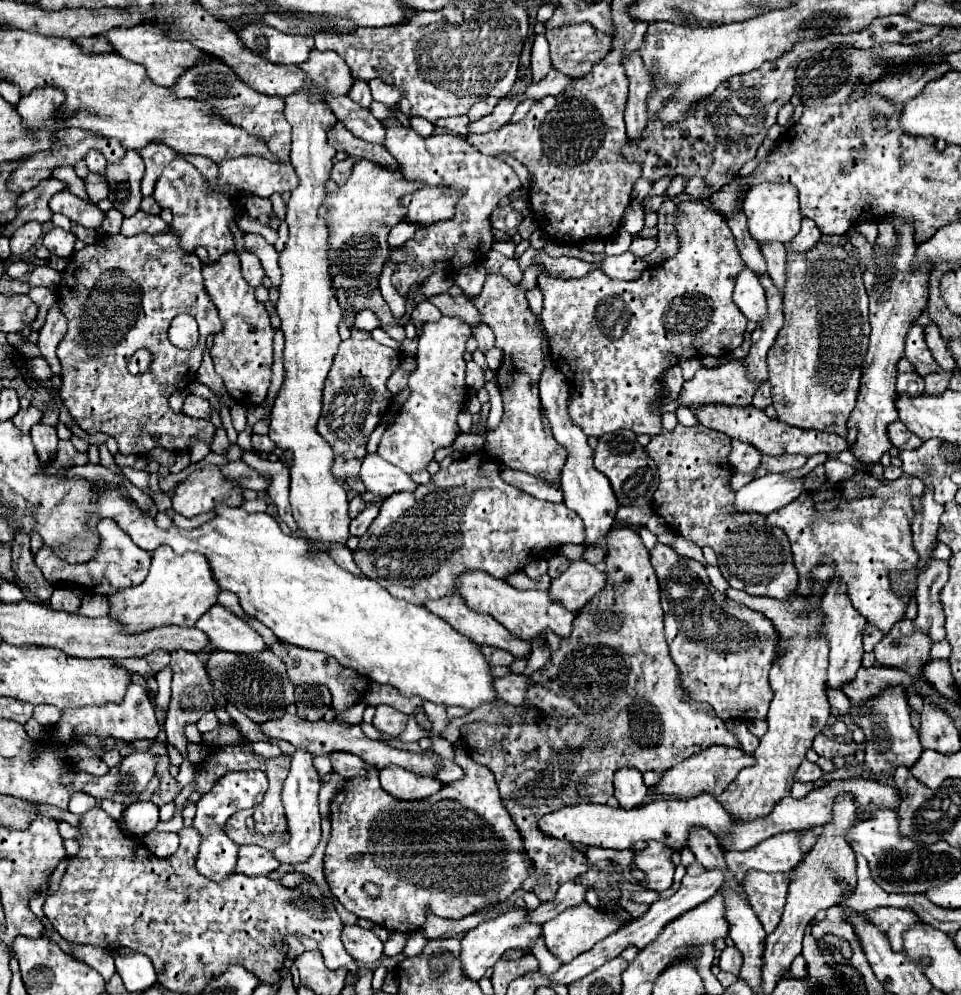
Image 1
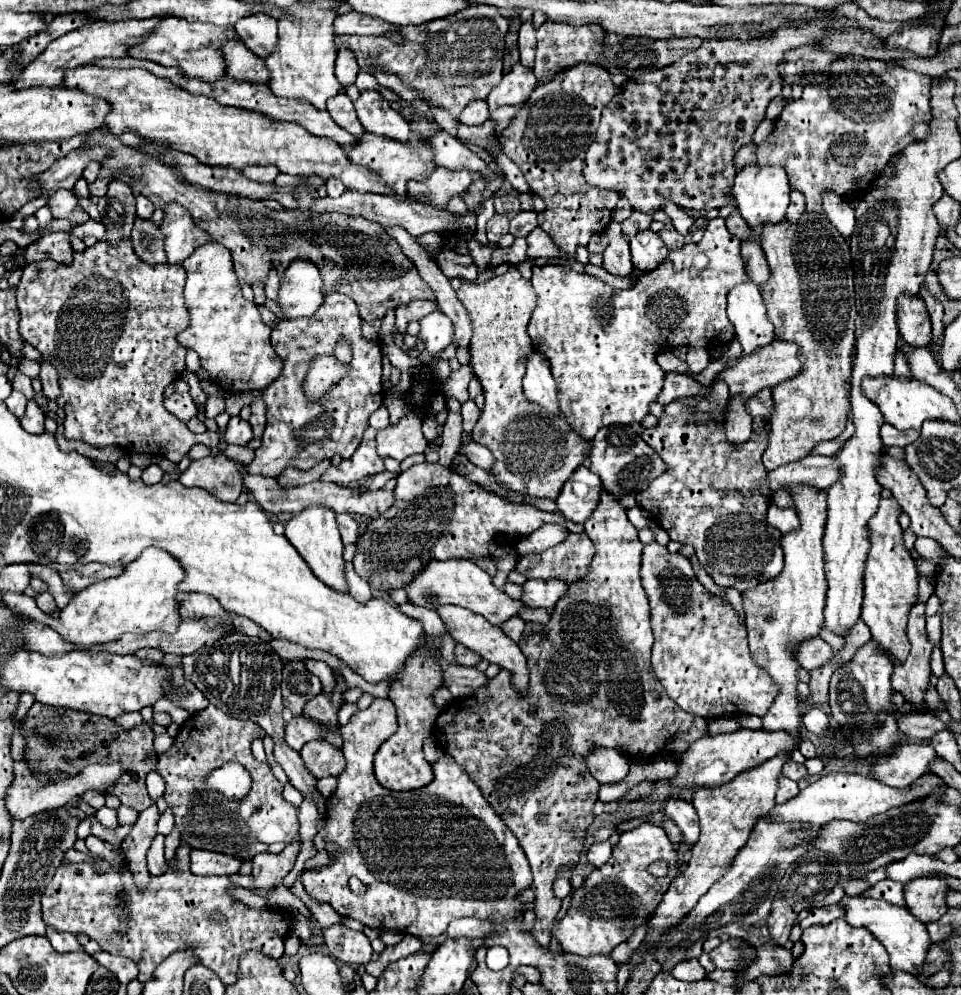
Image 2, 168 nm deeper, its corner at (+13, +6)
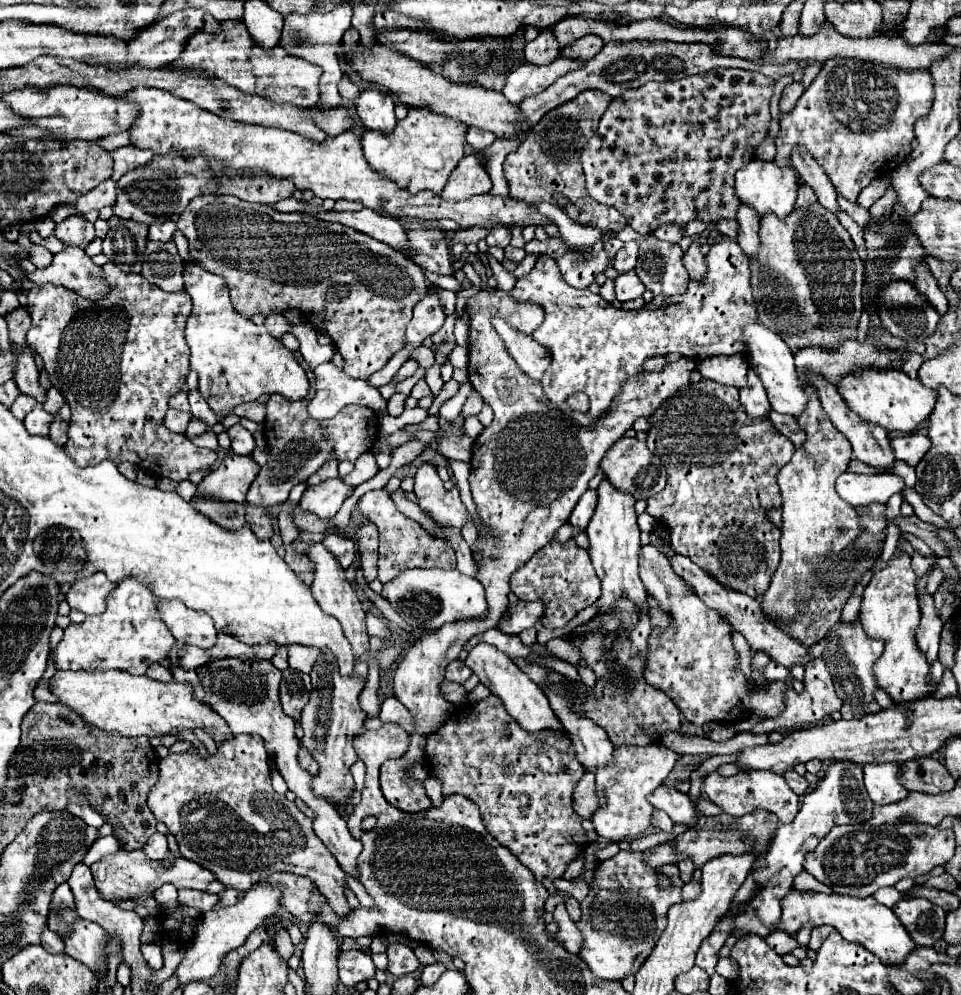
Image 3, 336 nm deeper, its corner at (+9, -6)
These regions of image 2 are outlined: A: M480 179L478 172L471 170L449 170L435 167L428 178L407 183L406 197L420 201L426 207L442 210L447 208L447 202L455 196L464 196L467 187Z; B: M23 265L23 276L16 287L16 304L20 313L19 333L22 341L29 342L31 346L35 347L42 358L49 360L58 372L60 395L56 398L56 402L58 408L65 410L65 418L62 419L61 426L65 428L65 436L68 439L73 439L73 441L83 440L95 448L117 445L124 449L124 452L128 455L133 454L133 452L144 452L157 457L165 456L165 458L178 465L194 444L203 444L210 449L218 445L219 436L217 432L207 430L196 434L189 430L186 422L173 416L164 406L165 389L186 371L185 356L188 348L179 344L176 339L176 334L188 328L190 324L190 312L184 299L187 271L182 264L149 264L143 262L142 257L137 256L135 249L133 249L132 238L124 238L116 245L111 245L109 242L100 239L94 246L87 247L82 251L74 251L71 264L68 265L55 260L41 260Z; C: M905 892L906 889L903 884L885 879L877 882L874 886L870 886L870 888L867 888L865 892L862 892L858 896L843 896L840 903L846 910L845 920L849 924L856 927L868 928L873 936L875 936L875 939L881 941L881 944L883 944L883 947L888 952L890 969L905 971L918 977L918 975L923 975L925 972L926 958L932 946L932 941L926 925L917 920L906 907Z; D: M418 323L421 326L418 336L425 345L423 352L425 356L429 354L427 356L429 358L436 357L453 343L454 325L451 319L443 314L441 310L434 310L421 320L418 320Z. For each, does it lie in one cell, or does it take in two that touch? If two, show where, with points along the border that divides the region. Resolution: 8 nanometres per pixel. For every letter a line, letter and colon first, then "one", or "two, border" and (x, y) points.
A: one
B: one
C: two, border (858, 896), (880, 898), (905, 907)
D: one

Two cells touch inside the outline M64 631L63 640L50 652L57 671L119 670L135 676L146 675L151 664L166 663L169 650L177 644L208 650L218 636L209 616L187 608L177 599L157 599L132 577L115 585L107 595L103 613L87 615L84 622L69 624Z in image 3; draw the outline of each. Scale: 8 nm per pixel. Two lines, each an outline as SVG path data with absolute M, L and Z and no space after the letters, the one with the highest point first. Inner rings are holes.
M132 577L118 582L107 595L106 608L99 615L87 615L80 624L64 628L63 640L50 652L57 671L119 670L144 676L151 664L167 662L167 654L177 641L158 619L158 599L149 588Z
M158 599L158 619L170 630L177 644L208 650L216 644L218 630L213 619L187 608L177 599Z

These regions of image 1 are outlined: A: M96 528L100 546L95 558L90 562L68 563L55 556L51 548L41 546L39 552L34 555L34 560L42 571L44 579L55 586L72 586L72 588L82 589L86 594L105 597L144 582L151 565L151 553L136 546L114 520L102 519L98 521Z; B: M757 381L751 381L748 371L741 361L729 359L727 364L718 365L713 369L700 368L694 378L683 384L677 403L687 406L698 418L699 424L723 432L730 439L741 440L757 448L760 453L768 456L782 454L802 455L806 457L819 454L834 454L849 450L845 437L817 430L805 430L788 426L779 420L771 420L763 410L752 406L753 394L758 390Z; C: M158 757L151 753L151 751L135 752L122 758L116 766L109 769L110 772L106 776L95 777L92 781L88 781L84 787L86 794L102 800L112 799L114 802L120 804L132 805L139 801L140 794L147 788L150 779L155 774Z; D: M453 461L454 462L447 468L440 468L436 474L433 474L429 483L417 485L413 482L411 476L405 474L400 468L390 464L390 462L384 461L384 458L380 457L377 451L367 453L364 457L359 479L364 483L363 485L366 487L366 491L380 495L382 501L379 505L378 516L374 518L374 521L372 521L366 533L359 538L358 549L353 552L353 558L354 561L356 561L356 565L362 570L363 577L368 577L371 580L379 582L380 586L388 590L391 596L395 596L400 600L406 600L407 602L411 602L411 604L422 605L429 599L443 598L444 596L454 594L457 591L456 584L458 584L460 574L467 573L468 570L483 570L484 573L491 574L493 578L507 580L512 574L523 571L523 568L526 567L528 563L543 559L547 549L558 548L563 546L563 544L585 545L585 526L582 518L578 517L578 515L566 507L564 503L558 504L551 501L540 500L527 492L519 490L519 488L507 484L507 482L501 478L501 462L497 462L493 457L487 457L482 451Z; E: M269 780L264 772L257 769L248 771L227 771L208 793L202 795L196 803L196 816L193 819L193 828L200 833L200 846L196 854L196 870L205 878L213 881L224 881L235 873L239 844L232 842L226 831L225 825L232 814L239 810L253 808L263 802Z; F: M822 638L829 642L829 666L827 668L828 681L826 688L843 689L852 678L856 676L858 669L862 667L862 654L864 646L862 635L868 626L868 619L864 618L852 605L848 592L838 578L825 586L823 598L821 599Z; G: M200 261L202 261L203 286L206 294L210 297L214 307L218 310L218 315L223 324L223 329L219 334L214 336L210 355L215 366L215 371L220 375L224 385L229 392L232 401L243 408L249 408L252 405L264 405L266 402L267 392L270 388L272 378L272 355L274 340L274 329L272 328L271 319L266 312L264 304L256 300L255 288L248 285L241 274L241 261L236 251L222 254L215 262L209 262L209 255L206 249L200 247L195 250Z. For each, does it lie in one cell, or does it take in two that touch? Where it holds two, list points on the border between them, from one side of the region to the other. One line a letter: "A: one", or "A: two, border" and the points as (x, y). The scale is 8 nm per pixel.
A: one
B: two, border (751, 405), (702, 404), (689, 407)
C: one
D: two, border (417, 485), (412, 491), (395, 492), (382, 500)
E: one
F: one
G: one

